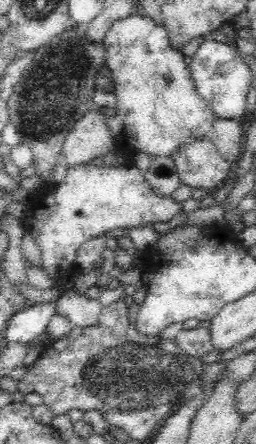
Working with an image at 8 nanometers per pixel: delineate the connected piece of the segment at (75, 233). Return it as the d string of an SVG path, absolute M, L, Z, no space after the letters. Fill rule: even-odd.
M91 163L68 168L62 182L57 183L55 193L43 197L41 207L33 211L29 209L29 215L23 219L25 233L29 233L39 251L41 251L41 269L52 282L52 287L65 288L68 283L73 282L82 271L75 265L76 253L79 247L90 238L95 238L106 233L110 229L132 228L152 223L163 223L169 221L181 209L180 204L171 202L171 198L159 198L151 194L149 184L144 179L144 174L132 165L127 166L94 166Z

